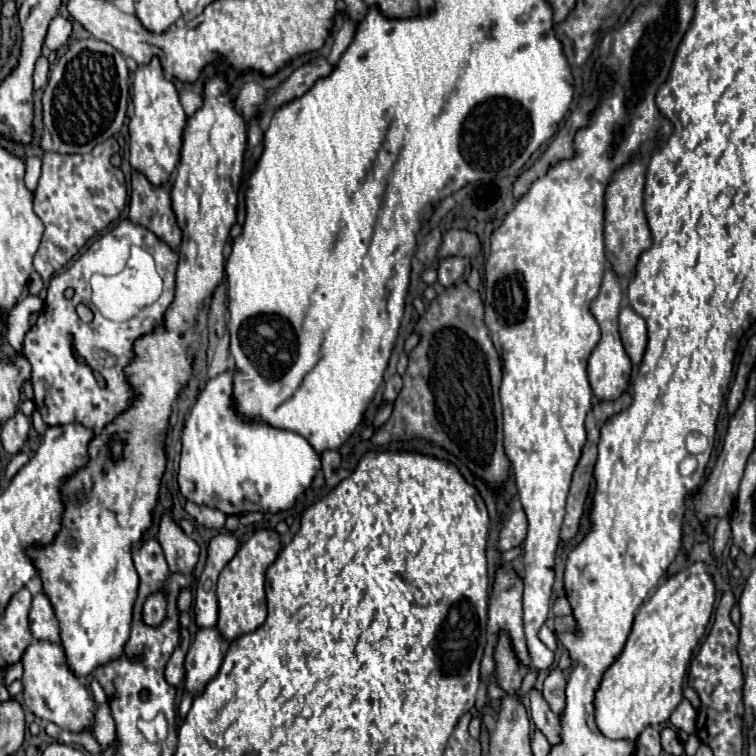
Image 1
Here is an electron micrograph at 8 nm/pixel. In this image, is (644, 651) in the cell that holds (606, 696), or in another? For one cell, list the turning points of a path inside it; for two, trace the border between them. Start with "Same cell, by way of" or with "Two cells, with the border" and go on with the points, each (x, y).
Same cell, by way of (614, 692), (624, 669)

